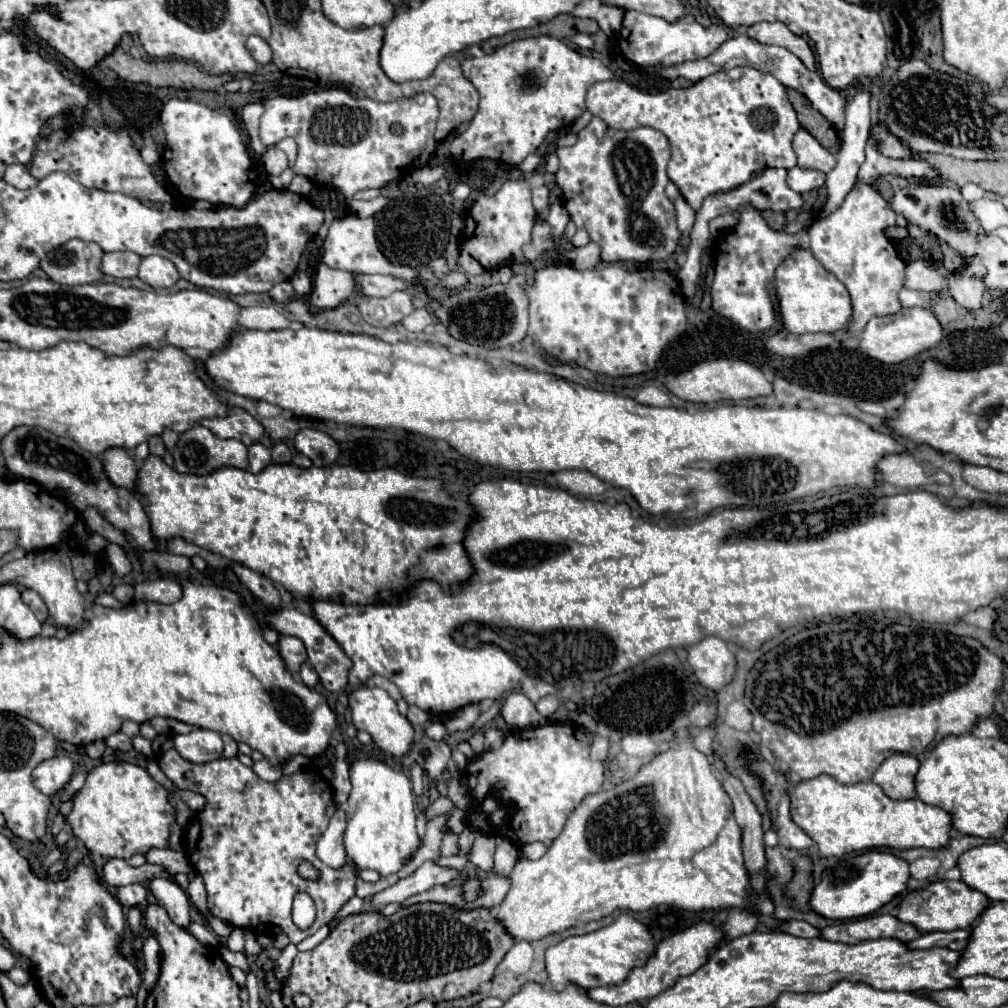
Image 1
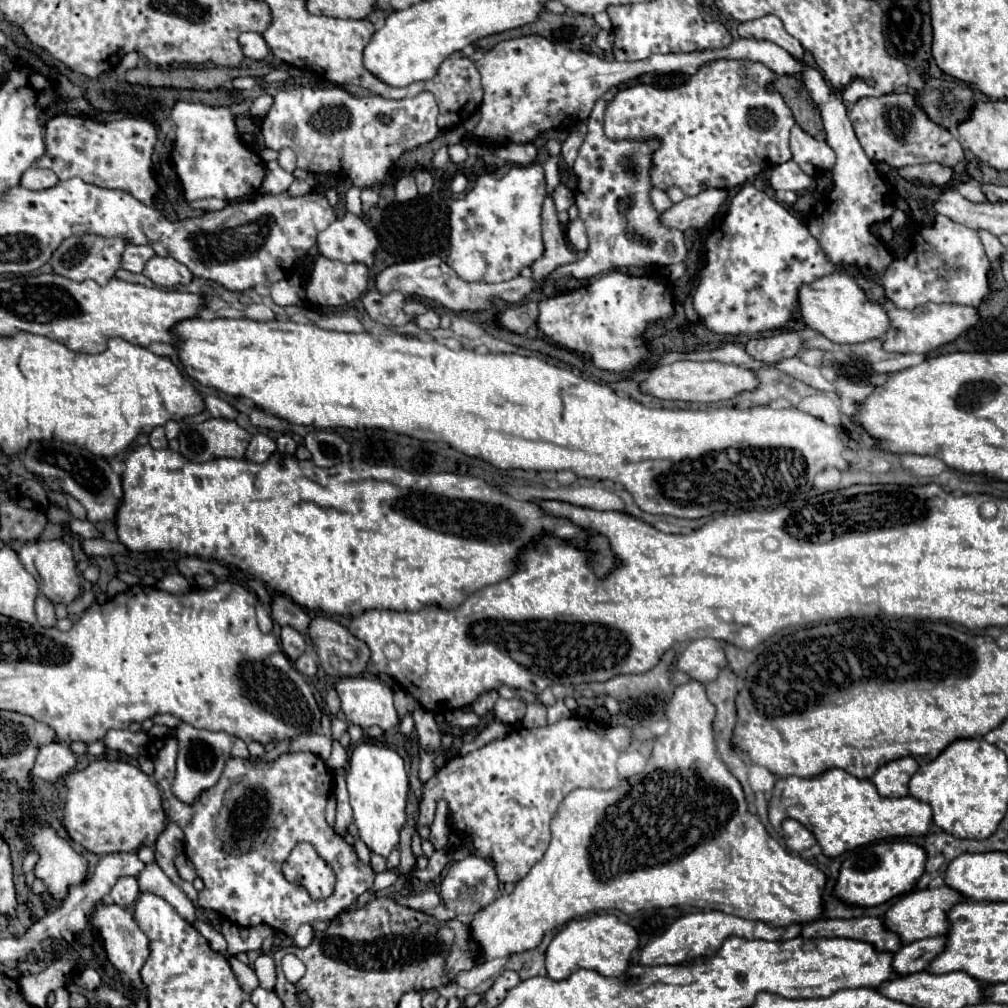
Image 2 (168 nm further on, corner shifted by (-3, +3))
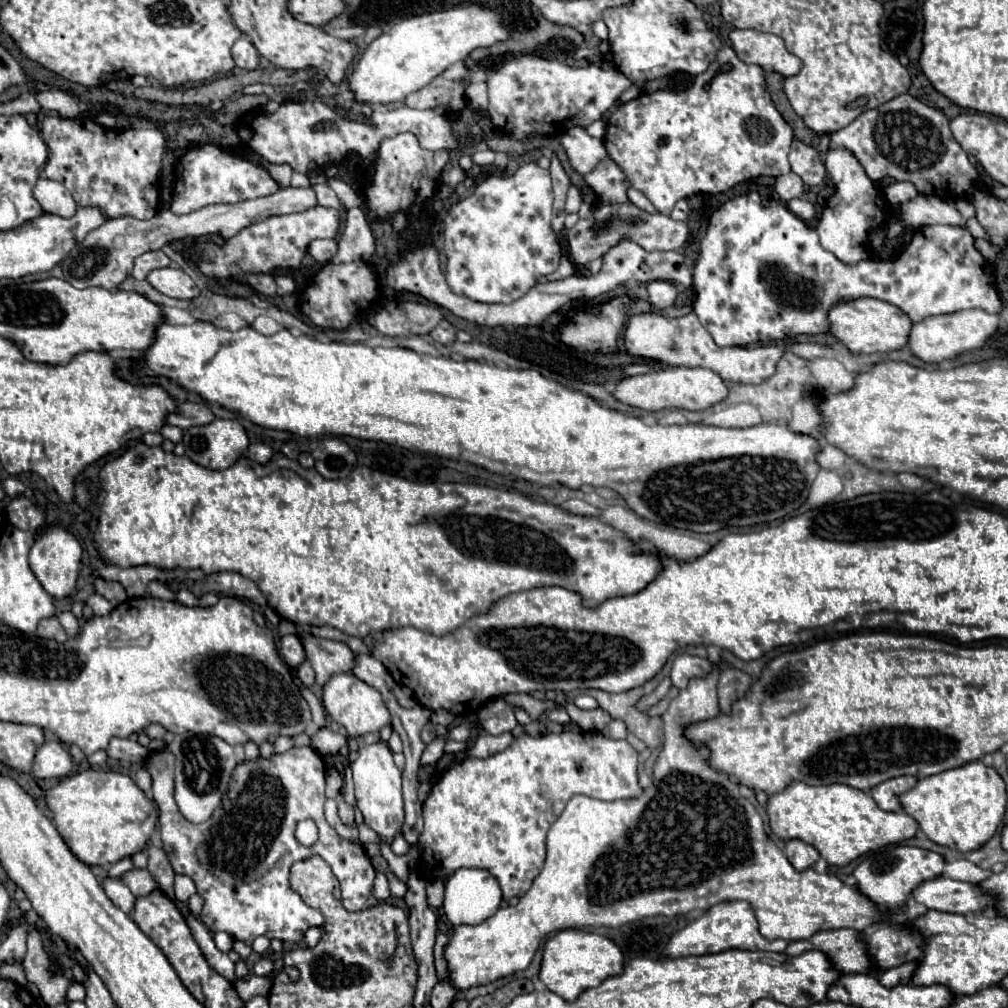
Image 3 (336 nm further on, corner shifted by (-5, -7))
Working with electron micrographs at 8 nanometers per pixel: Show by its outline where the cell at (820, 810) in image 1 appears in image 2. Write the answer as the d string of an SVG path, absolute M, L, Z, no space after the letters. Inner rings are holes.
M828 769L812 779L778 779L768 803L768 813L774 827L778 827L784 819L800 821L808 831L812 831L826 857L838 857L844 851L872 841L926 835L928 825L932 823L932 809L926 803L914 797L880 797L868 779L856 779L842 769Z

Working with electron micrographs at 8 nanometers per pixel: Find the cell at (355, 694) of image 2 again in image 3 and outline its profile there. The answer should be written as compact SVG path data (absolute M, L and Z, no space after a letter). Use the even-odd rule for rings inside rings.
M338 673L324 685L322 703L324 703L324 709L330 713L330 717L342 727L346 727L348 735L352 737L362 735L362 733L380 731L382 727L390 725L390 713L388 713L388 707L382 695L374 687L366 685L364 681L358 681L350 673Z

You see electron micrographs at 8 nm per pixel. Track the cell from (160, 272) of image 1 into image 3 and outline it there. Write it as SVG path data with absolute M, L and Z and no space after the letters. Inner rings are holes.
M164 267L164 269L150 271L148 283L160 293L168 297L176 297L176 299L194 299L200 295L200 289L196 287L194 279L176 267Z

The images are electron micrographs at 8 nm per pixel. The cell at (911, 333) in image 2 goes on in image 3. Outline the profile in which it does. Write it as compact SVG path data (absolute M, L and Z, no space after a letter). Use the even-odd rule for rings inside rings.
M968 309L968 311L956 311L950 315L932 315L926 317L920 323L912 325L908 347L912 355L926 363L938 363L944 359L954 359L956 355L964 351L972 351L984 345L984 341L998 329L998 315L990 315L982 309Z

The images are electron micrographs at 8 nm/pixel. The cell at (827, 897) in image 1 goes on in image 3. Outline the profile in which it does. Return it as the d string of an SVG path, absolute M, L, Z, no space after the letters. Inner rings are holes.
M892 845L892 847L884 847L868 855L854 869L854 877L858 881L858 891L862 891L862 895L866 895L874 905L884 907L884 909L894 909L894 907L904 905L908 895L922 881L940 877L942 869L944 869L944 857L934 851L908 847L908 845Z

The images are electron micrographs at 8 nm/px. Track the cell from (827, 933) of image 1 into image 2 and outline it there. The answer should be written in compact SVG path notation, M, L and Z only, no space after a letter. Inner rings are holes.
M858 917L858 919L818 919L802 925L800 937L846 937L870 943L876 951L896 953L900 949L900 939L890 933L882 919L878 917Z

